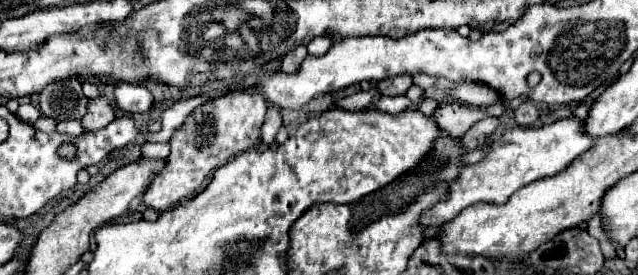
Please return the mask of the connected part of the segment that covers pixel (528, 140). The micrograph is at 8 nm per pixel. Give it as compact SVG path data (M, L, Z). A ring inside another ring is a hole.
M563 118L549 126L539 126L539 128L535 126L507 128L499 138L493 138L489 142L489 152L481 162L465 166L465 170L461 172L461 178L457 178L457 182L449 186L447 198L437 202L429 210L425 210L419 222L423 228L443 226L445 222L453 220L463 208L471 204L477 204L477 202L505 204L515 190L539 178L555 176L561 170L565 170L565 166L569 166L579 154L589 150L593 142L595 138L583 134L583 122L579 122L577 118Z

